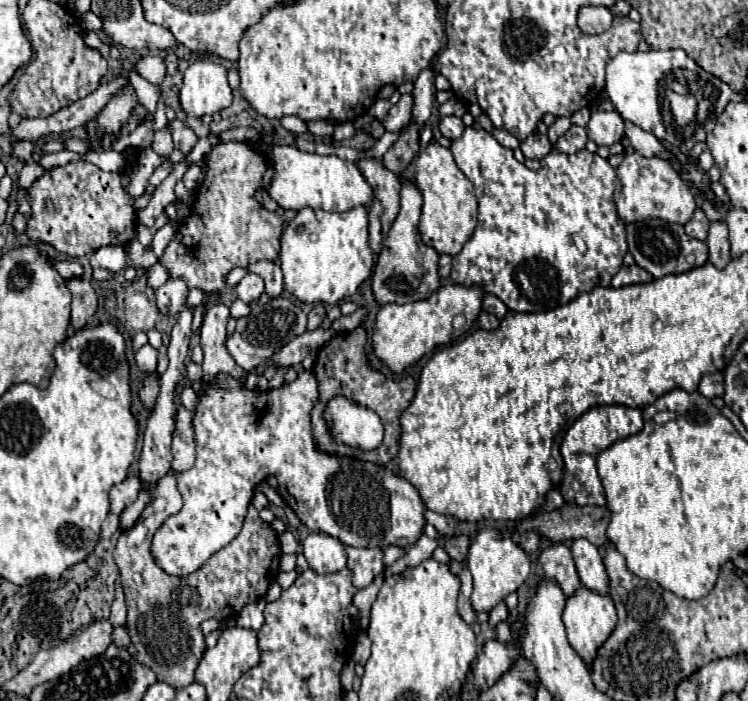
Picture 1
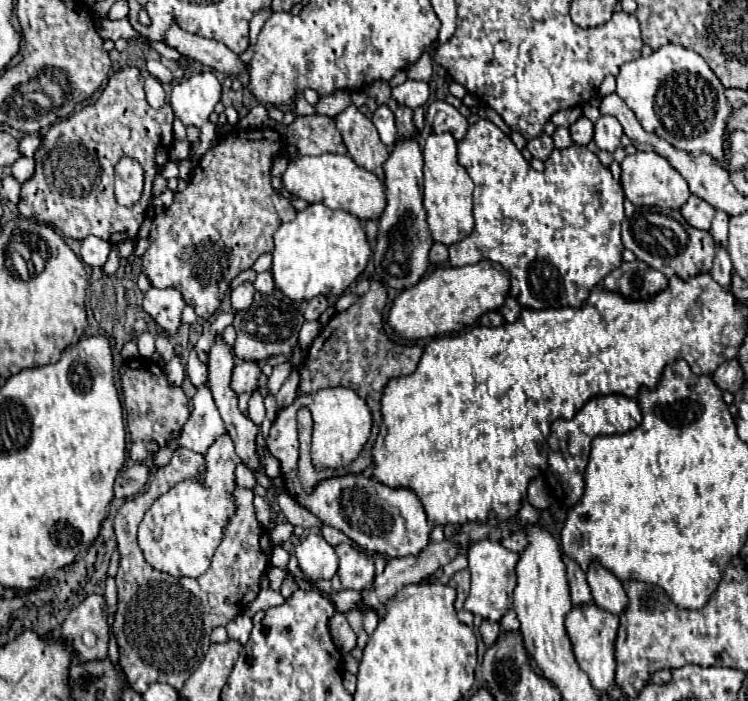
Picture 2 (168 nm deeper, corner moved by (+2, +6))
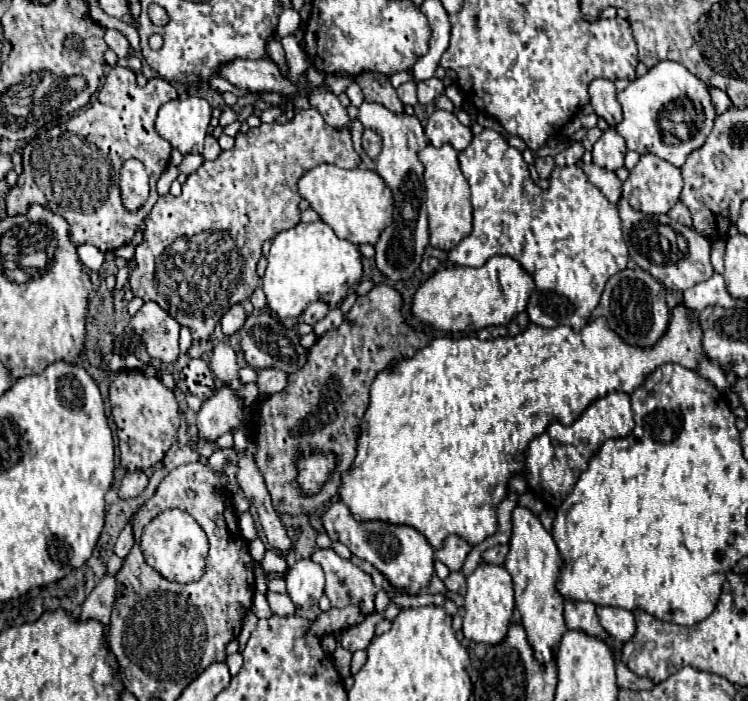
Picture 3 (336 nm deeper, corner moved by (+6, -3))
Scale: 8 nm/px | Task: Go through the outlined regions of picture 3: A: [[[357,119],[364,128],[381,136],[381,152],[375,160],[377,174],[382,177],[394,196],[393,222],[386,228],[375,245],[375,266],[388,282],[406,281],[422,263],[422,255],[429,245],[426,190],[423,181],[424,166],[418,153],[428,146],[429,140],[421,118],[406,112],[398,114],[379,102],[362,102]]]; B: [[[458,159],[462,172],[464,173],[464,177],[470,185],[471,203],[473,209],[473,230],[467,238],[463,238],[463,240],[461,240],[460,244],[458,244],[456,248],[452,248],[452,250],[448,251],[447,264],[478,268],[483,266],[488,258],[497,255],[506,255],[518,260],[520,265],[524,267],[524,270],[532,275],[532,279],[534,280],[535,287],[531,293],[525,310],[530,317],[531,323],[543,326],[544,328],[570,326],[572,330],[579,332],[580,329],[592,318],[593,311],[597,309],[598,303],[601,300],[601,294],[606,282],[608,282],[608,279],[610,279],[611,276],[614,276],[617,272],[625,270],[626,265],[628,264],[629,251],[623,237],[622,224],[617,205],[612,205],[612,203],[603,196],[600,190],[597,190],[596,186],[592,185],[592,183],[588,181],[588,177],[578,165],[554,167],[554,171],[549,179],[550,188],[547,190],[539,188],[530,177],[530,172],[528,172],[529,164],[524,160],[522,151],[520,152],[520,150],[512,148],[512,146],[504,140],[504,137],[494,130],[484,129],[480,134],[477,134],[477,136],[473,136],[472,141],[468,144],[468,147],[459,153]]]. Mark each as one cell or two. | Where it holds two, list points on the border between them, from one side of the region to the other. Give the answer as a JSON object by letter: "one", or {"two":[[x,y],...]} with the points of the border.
{"A":"one","B":"one"}

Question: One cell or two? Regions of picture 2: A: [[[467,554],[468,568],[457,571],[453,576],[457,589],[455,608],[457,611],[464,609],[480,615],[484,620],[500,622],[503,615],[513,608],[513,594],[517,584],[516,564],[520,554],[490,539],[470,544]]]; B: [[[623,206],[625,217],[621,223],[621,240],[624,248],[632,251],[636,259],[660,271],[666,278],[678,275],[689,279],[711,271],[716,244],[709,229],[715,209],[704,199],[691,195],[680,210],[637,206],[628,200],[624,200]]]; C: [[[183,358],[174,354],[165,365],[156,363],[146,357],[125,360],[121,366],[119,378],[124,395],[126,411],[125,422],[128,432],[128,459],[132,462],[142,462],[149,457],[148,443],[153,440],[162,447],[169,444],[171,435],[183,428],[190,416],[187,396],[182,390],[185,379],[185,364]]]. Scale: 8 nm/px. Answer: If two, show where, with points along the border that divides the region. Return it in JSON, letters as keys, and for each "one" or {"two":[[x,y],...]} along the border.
{"A":{"two":[[467,568],[470,574],[470,588],[464,599],[463,608]]},"B":{"two":[[679,210],[681,216],[689,224],[708,231]]},"C":{"two":[[163,365],[164,376],[167,381],[173,386],[180,388]]}}

